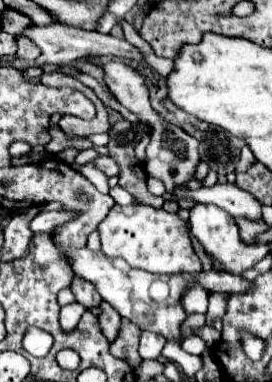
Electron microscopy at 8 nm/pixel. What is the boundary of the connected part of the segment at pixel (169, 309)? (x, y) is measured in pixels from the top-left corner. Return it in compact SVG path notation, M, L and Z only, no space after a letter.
M56 245L56 249L70 263L74 275L82 277L84 281L90 281L98 289L100 297L108 305L112 305L124 319L132 321L142 331L154 331L154 333L158 333L166 339L174 339L174 341L182 341L180 327L186 319L186 311L182 307L182 297L188 291L188 287L200 285L208 293L218 293L218 291L240 293L250 287L250 283L246 283L242 277L232 275L232 273L224 273L224 271L214 271L214 269L200 271L200 273L156 275L156 273L128 267L128 263L124 263L124 259L106 257L102 251L90 251L88 247L64 249L64 247Z

